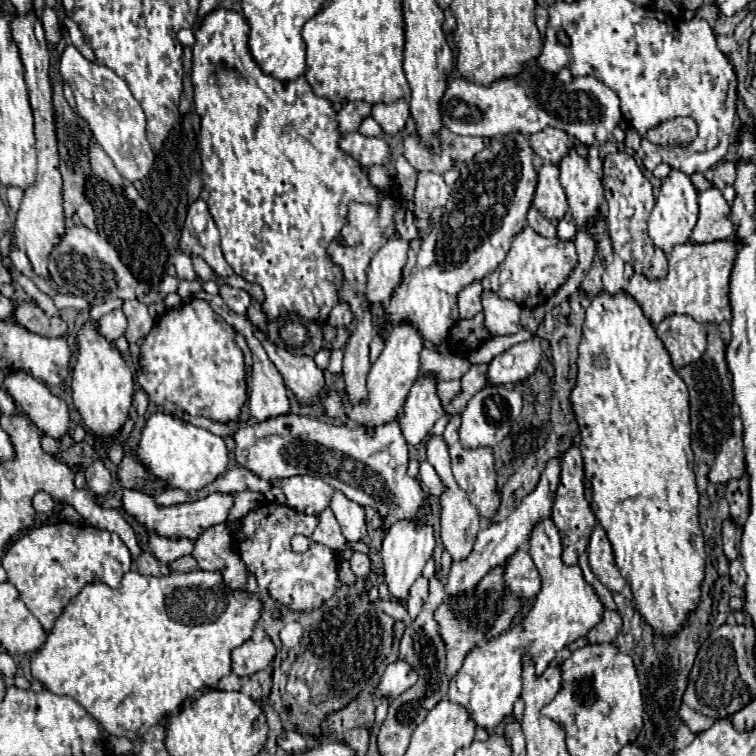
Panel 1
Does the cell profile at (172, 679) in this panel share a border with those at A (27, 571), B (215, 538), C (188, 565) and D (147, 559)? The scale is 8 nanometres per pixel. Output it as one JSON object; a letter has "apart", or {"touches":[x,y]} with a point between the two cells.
{"A":{"touches":[81,589]},"B":{"touches":[221,579]},"C":{"touches":[182,572]},"D":{"touches":[145,574]}}

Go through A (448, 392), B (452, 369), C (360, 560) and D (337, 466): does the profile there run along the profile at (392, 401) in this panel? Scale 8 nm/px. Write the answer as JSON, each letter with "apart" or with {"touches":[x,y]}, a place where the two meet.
{"A":"apart","B":{"touches":[419,360]},"C":"apart","D":{"touches":[384,423]}}

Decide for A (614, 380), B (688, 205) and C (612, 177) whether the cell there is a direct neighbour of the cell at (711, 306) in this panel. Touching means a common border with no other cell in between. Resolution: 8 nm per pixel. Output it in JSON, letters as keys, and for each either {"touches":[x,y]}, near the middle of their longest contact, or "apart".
{"A":{"touches":[640,306]},"B":{"touches":[677,245]},"C":{"touches":[655,278]}}

